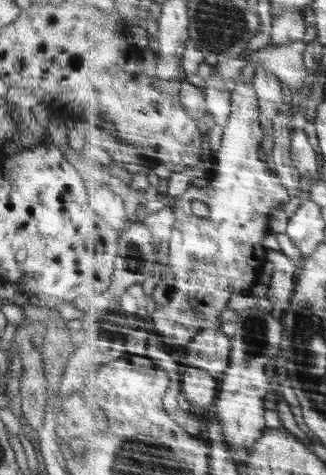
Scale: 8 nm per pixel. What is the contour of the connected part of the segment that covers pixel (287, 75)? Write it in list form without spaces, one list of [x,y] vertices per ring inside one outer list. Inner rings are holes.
[[[298,40],[286,44],[268,45],[246,58],[248,65],[264,66],[272,70],[284,83],[297,92],[302,89],[308,77],[305,53],[308,44]]]

